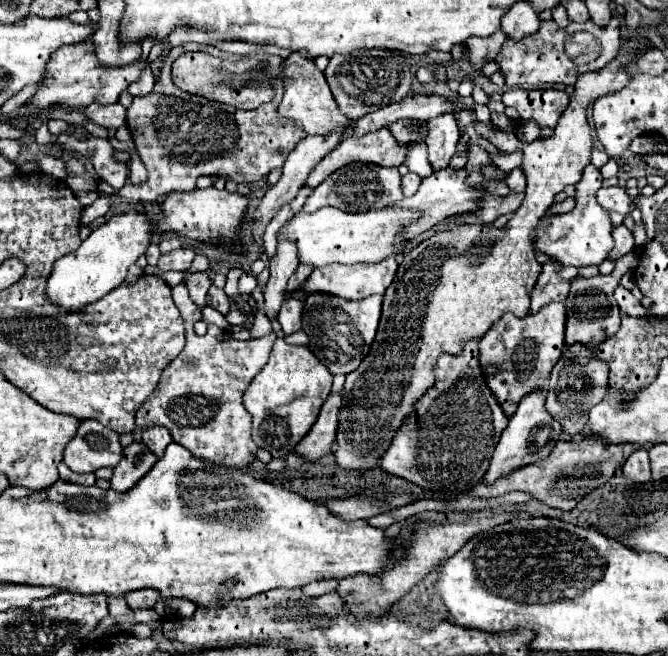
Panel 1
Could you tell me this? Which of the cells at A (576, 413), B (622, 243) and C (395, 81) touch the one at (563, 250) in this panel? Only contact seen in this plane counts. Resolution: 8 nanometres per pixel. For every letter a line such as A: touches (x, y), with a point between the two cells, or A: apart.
A: apart
B: touches (613, 242)
C: apart

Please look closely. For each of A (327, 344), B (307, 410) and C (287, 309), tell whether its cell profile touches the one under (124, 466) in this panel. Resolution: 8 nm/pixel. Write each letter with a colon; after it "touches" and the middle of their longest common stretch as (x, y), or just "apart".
A: apart
B: apart
C: apart

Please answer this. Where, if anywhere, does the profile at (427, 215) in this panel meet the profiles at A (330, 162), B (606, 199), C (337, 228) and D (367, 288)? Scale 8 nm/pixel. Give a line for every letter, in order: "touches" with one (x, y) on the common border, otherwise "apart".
A: apart
B: apart
C: touches (405, 222)
D: apart

